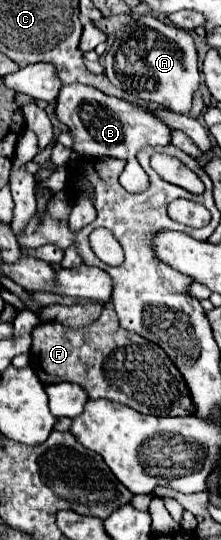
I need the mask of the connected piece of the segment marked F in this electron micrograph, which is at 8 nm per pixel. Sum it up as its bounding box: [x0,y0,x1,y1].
[30,303,192,417]

